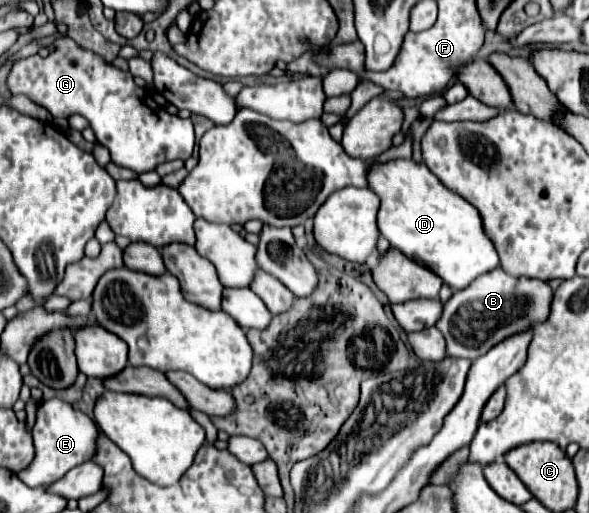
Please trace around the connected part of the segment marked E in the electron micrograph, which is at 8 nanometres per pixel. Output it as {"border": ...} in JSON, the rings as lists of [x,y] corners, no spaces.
{"border":[[[59,398],[41,402],[37,408],[37,422],[33,426],[35,458],[25,470],[17,474],[19,480],[27,486],[41,486],[41,484],[57,482],[71,468],[75,468],[81,462],[87,462],[89,458],[97,454],[97,438],[99,438],[99,430],[87,414],[73,410],[71,404]]]}

